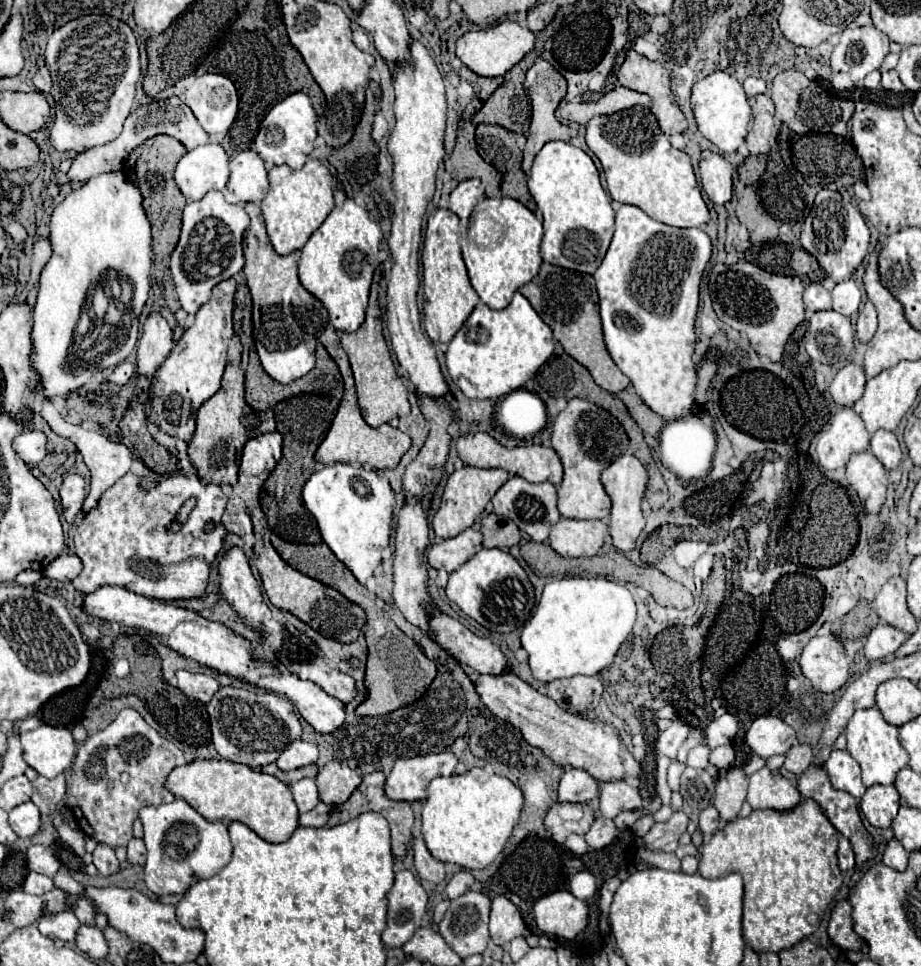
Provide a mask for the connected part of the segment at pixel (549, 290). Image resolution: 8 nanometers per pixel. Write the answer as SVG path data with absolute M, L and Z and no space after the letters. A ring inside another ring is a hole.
M543 263L537 277L523 285L519 293L529 299L539 317L553 329L553 335L557 341L561 341L565 353L589 369L593 381L599 387L607 389L609 393L619 393L629 385L629 377L619 371L605 347L597 303L599 297L595 289L595 279L591 275Z

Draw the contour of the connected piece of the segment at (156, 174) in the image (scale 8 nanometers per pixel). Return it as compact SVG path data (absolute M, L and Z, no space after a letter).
M155 135L155 137L147 139L145 143L141 143L127 159L127 177L129 177L129 181L133 181L139 187L139 191L143 195L145 213L147 213L147 217L151 221L151 229L153 229L153 253L155 253L153 271L155 271L155 279L157 279L157 283L163 291L167 307L173 313L177 309L181 309L181 305L179 305L179 299L177 299L177 293L175 293L171 271L169 271L169 255L179 241L181 211L185 207L185 197L173 181L173 171L175 171L177 161L185 153L187 153L187 149L177 139L173 139L169 135Z

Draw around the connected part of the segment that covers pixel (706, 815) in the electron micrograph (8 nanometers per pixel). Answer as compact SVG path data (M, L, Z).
M713 805L699 813L699 829L701 833L715 833L719 829L719 813Z

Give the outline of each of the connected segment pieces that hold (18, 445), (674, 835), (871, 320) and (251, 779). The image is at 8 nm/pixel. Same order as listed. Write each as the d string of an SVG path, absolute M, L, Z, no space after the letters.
M25 429L13 439L13 449L31 467L35 467L47 455L47 435L41 429Z
M683 811L673 813L673 817L665 823L655 823L651 831L643 837L645 847L651 851L675 851L679 845L679 837L685 833L689 817Z
M865 301L861 311L859 311L859 319L855 325L855 337L863 343L867 343L877 331L877 311L873 307L871 301Z
M195 759L187 765L179 765L177 769L173 769L165 781L165 787L175 797L185 799L207 821L221 821L225 825L241 821L269 843L287 841L299 827L299 811L289 785L273 775L263 773L261 769L253 769L243 763L233 763L225 759Z

